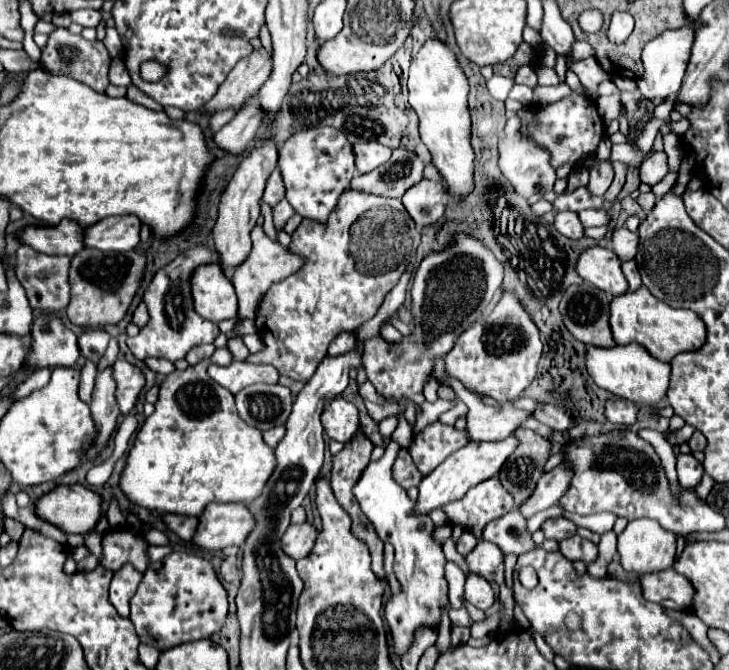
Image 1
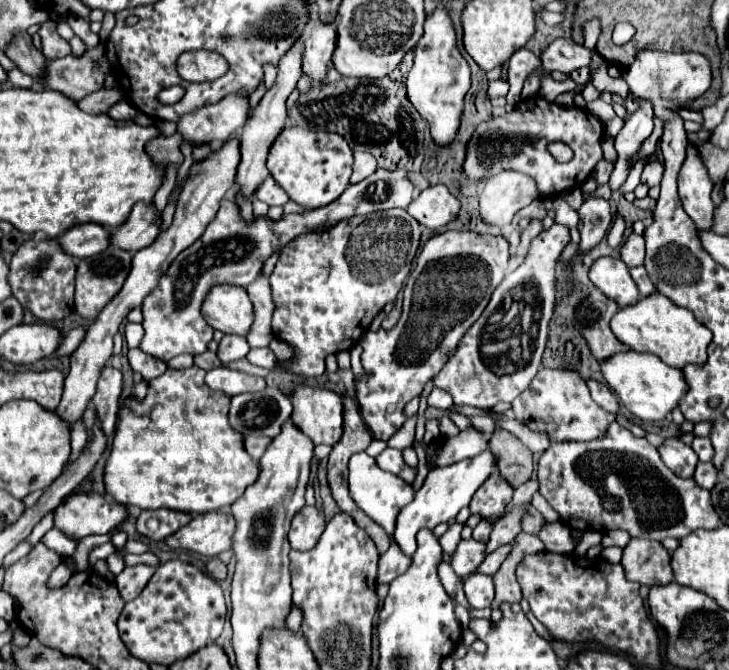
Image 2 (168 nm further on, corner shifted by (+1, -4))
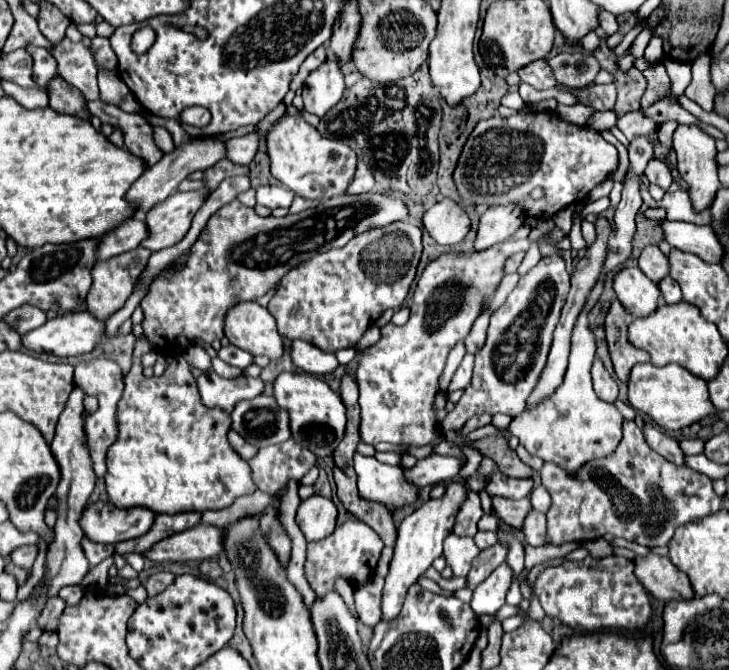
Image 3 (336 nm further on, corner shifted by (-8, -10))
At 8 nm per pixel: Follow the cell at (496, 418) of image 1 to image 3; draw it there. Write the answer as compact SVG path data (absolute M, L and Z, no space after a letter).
M429 455L425 459L419 459L413 467L403 469L403 477L407 483L413 483L417 487L437 485L445 479L453 479L459 475L461 467L465 463L455 457L443 457L443 455Z

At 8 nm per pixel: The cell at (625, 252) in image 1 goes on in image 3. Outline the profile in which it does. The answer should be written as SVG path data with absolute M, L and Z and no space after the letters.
M649 245L639 255L639 269L655 283L659 283L663 277L669 275L669 259L661 253L659 247Z

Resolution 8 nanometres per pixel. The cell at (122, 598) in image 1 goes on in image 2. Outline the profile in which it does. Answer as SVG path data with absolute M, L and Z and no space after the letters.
M134 565L134 567L124 567L120 575L116 575L116 587L120 591L120 597L124 601L132 601L138 597L138 593L146 587L150 577L154 575L154 567L148 565Z

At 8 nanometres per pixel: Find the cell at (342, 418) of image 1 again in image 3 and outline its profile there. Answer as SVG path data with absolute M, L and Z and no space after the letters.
M279 373L273 381L273 397L279 407L289 413L289 427L293 433L293 441L301 447L313 451L319 457L333 455L337 445L345 433L345 405L339 393L331 391L331 387L317 377L305 373Z

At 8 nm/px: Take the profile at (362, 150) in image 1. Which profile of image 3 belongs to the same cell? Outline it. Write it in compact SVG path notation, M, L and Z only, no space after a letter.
M359 161L357 169L355 169L355 177L347 187L347 195L361 195L361 193L369 193L369 191L375 191L375 179L373 179L371 169L367 169L367 165L363 161Z

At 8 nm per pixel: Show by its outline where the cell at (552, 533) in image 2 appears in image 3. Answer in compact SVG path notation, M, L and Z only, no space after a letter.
M531 509L523 521L523 535L525 541L533 547L537 545L545 545L543 543L543 535L545 535L545 513L539 513L535 509Z

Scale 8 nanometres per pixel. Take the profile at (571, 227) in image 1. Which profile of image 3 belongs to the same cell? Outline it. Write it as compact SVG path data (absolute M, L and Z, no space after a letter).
M559 253L543 257L527 275L519 279L507 301L491 313L487 341L475 355L473 381L469 387L465 387L459 403L441 423L443 431L457 431L475 415L505 413L517 417L525 409L527 395L531 393L531 387L535 387L545 367L553 329L559 321L567 293L569 275L565 273L565 261Z

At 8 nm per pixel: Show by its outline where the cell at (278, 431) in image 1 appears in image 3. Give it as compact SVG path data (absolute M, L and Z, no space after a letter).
M229 429L229 433L227 433L227 439L229 439L229 443L231 443L231 447L233 447L233 451L241 457L241 459L251 459L251 455L255 455L255 451L257 451L257 447L251 447L239 433L235 433L233 429Z

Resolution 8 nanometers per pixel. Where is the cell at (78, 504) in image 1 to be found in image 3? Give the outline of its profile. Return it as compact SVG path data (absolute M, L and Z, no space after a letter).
M89 503L83 511L81 527L87 537L97 543L119 543L141 537L155 521L155 513L147 507L119 509L113 503Z

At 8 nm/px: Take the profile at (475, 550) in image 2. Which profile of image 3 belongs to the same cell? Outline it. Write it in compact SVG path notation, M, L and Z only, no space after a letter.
M451 533L445 539L445 551L443 557L447 559L447 565L453 569L455 577L465 577L471 569L471 561L479 555L479 549L473 543L473 537L459 537Z

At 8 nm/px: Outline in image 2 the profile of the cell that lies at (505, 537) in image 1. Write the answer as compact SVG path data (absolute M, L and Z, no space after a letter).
M480 521L480 523L474 527L474 533L472 533L472 537L474 537L476 541L488 543L490 531L492 531L492 523L488 523L488 521Z

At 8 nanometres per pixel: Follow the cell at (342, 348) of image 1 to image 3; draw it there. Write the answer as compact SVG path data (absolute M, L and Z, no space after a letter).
M293 341L291 359L299 369L303 369L305 373L311 373L311 375L331 373L339 365L333 353L325 353L309 341Z

